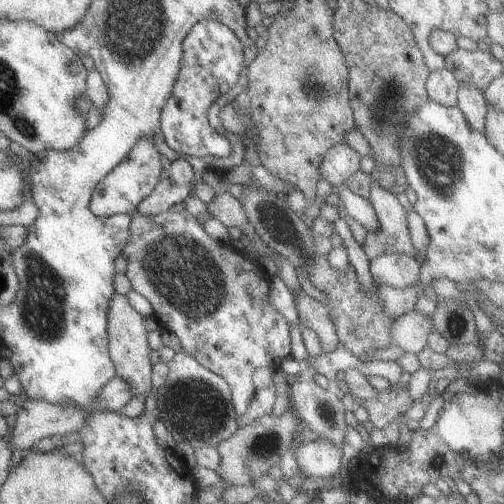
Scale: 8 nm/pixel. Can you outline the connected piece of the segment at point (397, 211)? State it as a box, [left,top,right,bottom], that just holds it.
[360,181,425,264]

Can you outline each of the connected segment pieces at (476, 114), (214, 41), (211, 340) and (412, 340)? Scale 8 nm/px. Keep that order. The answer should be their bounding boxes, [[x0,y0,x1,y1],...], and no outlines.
[[455,84,487,132],[158,20,242,157],[121,209,291,417],[389,308,433,353]]

